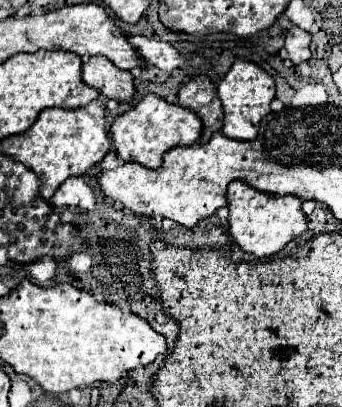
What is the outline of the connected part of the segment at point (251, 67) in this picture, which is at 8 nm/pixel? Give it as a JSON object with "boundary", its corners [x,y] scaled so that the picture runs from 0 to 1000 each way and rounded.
{"boundary":[[[696,145],[673,174],[655,184],[655,194],[637,209],[637,238],[655,263],[655,312],[649,327],[673,342],[743,342],[754,332],[754,307],[772,283],[789,278],[789,253],[801,243],[801,194],[760,170],[754,160],[731,150]]]}

